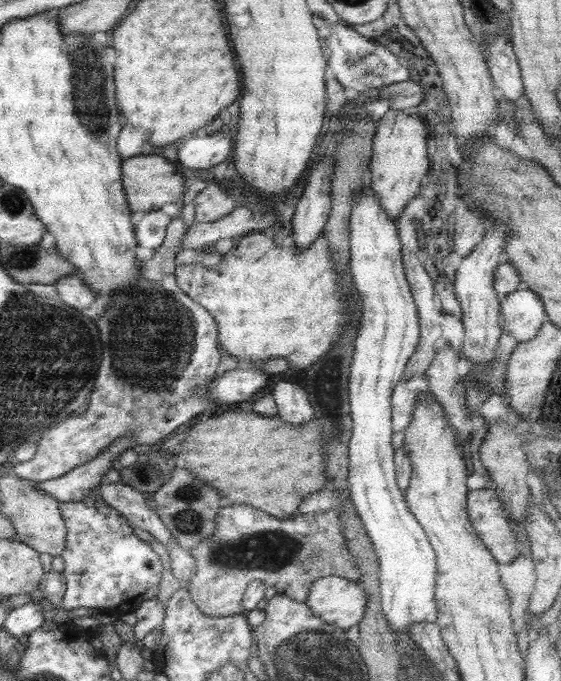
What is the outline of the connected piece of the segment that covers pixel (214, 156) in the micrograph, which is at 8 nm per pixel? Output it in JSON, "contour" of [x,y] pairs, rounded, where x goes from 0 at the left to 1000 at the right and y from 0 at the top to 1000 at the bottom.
{"contour":[[[378,195],[364,201],[342,197],[317,216],[316,232],[339,250],[373,248],[396,236],[414,220],[415,201],[406,195]]]}

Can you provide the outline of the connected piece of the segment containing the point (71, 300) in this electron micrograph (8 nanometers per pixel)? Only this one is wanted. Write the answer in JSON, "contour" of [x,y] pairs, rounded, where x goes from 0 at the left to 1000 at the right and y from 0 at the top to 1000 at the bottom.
{"contour":[[[135,402],[121,404],[103,410],[94,417],[102,427],[102,438],[135,455],[157,452],[171,439],[171,432],[164,423],[150,417],[150,411]]]}

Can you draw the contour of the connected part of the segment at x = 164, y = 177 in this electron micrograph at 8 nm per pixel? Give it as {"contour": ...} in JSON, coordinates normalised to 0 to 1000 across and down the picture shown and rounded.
{"contour":[[[244,228],[217,238],[223,291],[235,311],[271,311],[326,291],[337,267],[328,266],[312,239],[283,228]]]}

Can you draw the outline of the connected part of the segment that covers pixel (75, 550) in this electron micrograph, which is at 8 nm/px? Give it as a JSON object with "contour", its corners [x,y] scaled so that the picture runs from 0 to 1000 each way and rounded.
{"contour":[[[173,721],[139,737],[109,737],[105,747],[119,780],[116,808],[111,809],[114,836],[109,841],[118,850],[118,872],[111,881],[116,897],[137,893],[200,894],[210,893],[232,902],[241,899],[257,881],[280,880],[287,855],[287,819],[271,802],[242,787],[230,767],[198,743],[180,736]]]}

